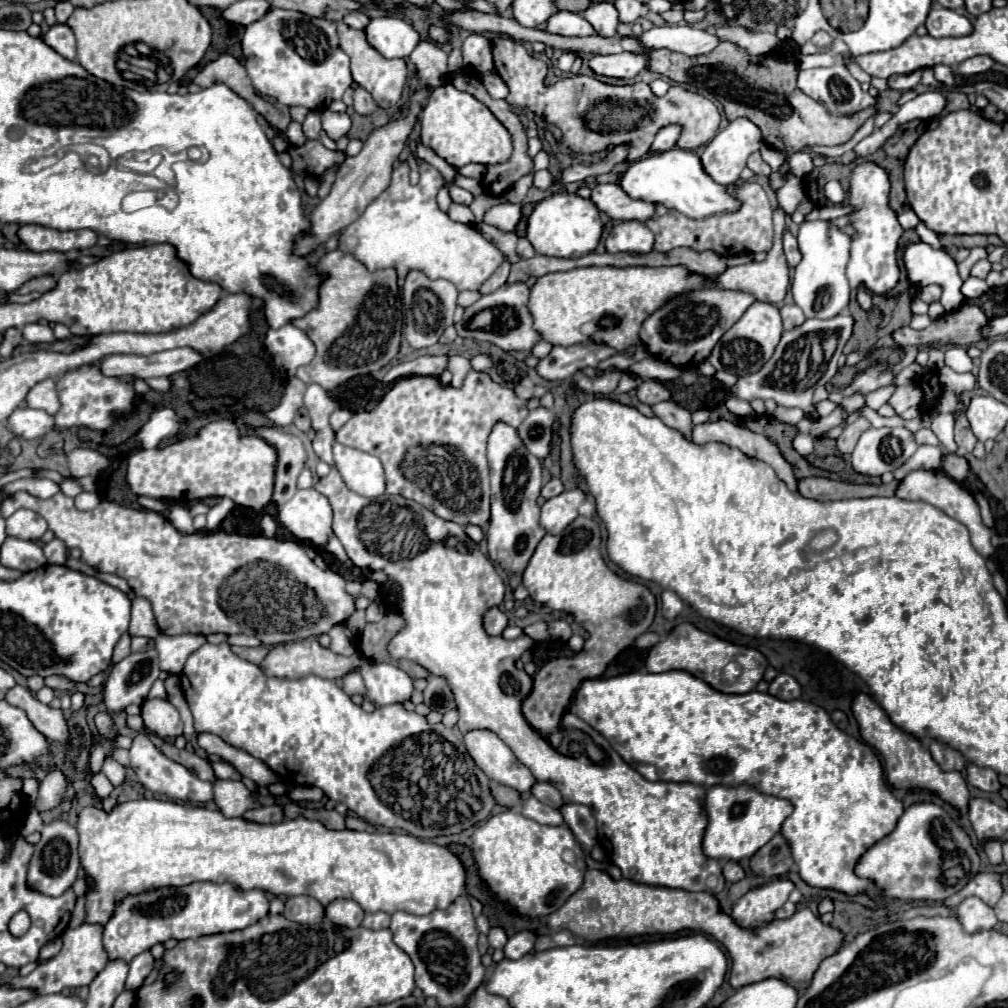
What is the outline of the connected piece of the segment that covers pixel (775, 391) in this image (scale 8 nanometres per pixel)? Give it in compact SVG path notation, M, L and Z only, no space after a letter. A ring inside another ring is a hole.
M840 312L836 318L830 318L830 320L816 320L816 318L806 320L802 326L784 332L780 344L776 346L774 356L756 374L740 378L736 382L736 386L730 388L730 392L746 402L750 402L754 398L762 398L762 400L772 398L772 400L776 400L778 406L802 408L810 418L818 418L820 414L814 410L814 404L812 404L814 388L822 378L832 378L837 373L839 356L843 354L843 348L851 337L853 328L854 318L850 312ZM820 330L832 330L832 332L838 330L838 336L840 336L836 351L829 362L824 356L812 356L812 344L808 342L808 336L814 332L820 332ZM826 368L831 368L831 374L830 372L826 374Z

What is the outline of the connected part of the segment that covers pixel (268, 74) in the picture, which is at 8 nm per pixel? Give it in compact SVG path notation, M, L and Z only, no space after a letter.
M272 8L262 20L246 26L242 52L252 86L262 96L276 98L284 106L304 106L322 112L332 100L340 100L344 90L354 82L350 76L350 58L338 46L336 24L302 16L302 12Z

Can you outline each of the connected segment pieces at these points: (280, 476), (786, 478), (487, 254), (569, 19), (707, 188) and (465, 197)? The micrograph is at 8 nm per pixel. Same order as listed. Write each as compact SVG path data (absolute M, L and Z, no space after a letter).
M260 428L256 434L274 446L278 460L274 472L274 502L282 506L296 492L296 478L306 464L306 452L294 434L284 428Z
M716 420L716 422L704 422L692 428L692 440L696 444L704 442L722 442L732 448L742 450L744 454L758 458L766 464L770 464L776 472L776 476L794 492L796 490L796 476L792 466L784 460L780 450L774 442L770 442L764 434L754 434L748 428L742 428L730 420Z
M406 162L392 170L390 186L368 204L356 222L344 228L338 238L338 250L354 256L370 272L396 268L400 282L410 270L420 270L430 280L450 280L458 290L478 290L502 264L504 254L474 224L454 222L438 208L436 192L446 182L434 166L420 164L418 184L410 184L408 170Z
M556 12L548 20L546 30L562 36L596 36L596 30L590 26L590 22L574 12Z
M672 148L658 154L648 154L642 160L636 160L628 166L620 186L632 200L644 200L650 204L662 204L670 210L676 210L688 218L710 218L710 216L722 216L738 212L742 202L728 190L728 186L722 186L714 182L702 168L702 162L698 154L692 150Z
M448 184L448 190L450 190L452 200L458 202L458 204L466 204L466 206L470 206L472 200L474 200L474 196L472 196L468 190L462 190L462 188L454 186L454 184Z

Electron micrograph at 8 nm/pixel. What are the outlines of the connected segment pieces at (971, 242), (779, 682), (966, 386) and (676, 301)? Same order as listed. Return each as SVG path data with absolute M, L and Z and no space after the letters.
M940 236L946 248L976 248L976 246L1002 246L998 236Z
M778 674L778 676L770 682L768 694L776 696L776 698L780 698L780 700L796 700L796 698L800 698L802 690L800 690L800 684L798 684L790 674Z
M944 366L942 370L938 370L938 378L940 378L940 384L942 384L942 390L944 392L956 392L956 394L962 394L962 392L970 392L976 388L976 376L974 374L958 374L954 370L950 370L948 366Z
M694 288L690 292L678 294L642 322L642 346L662 362L670 362L680 370L694 370L710 356L716 342L740 320L752 302L754 296L746 292L722 288Z

